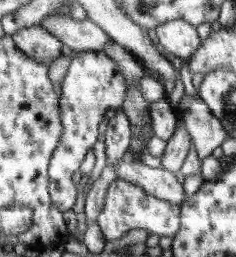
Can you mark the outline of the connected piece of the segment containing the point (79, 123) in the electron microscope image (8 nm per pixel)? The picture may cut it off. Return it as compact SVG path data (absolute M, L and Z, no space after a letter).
M103 51L75 53L70 58L68 73L62 82L60 98L60 117L62 128L61 143L54 149L54 161L50 161L50 192L54 193L52 203L62 212L70 211L76 205L76 187L72 175L80 169L86 153L98 141L98 127L104 121L106 111L118 111L125 102L128 93L125 78L117 70L112 58L108 58Z

